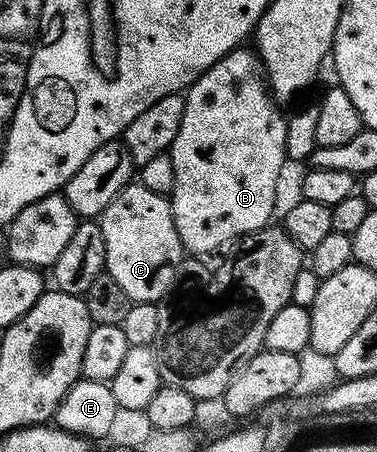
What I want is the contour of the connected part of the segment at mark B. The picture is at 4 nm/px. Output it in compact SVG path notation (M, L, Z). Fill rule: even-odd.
M238 48L223 55L214 66L207 68L194 80L185 94L186 122L179 124L179 136L175 136L173 141L173 219L182 247L193 256L220 251L226 244L240 240L245 234L270 225L272 218L269 217L277 202L277 181L281 178L281 165L287 162L287 128L284 124L269 126L273 122L269 109L275 105L275 99L261 75L263 67L256 53L252 49L245 49Z

